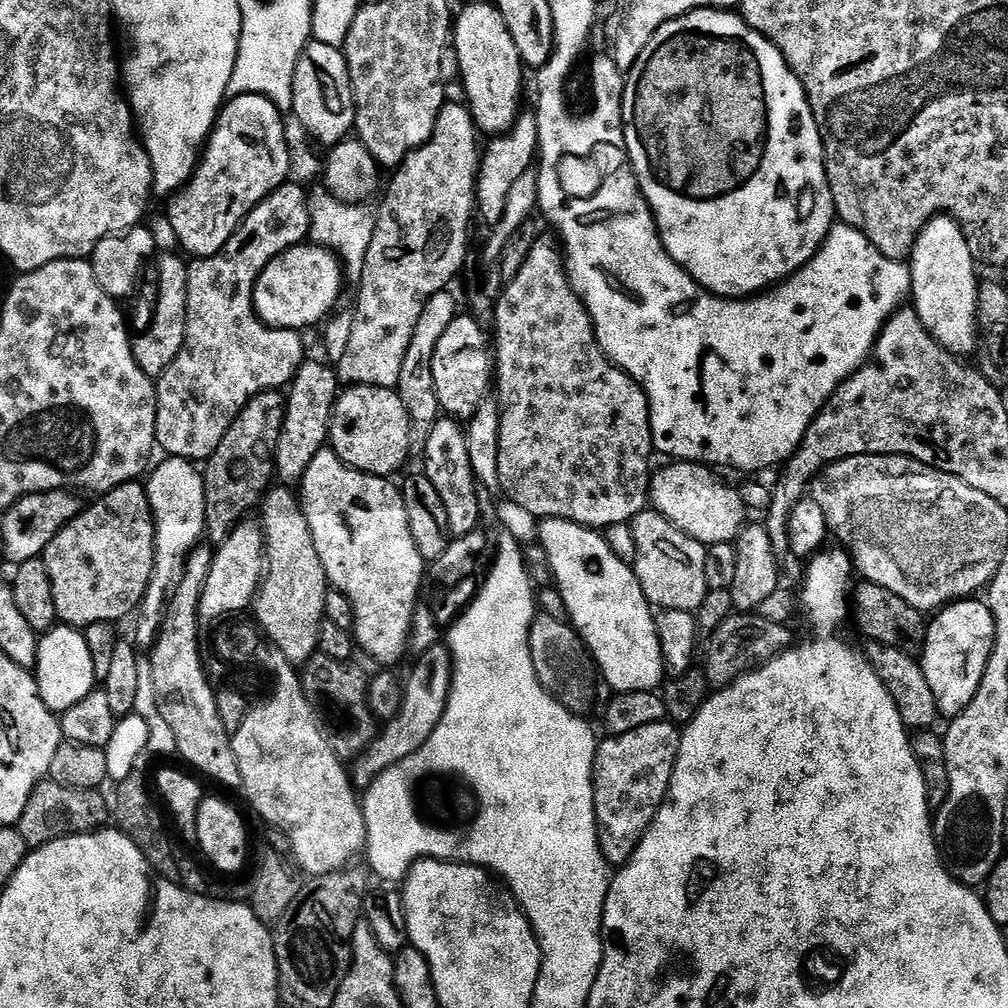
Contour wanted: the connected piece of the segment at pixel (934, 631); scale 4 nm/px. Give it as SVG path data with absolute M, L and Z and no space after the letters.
M961 598L941 607L931 617L922 653L922 667L926 682L930 682L930 690L934 690L941 717L960 716L966 706L974 702L995 640L996 627L992 611L988 609L987 603L980 601L979 604L976 598Z

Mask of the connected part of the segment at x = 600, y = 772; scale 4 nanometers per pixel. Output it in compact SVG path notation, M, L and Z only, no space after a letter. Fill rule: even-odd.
M665 722L641 726L638 730L630 730L630 734L609 735L608 740L599 741L592 767L592 789L600 849L609 865L623 866L630 862L645 830L668 799L681 735L677 725Z

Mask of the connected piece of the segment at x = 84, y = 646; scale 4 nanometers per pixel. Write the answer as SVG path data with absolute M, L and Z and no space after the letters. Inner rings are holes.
M57 626L39 637L40 649L36 655L34 675L40 688L40 697L51 712L63 714L70 706L82 702L86 694L97 687L94 658L83 631L71 626Z

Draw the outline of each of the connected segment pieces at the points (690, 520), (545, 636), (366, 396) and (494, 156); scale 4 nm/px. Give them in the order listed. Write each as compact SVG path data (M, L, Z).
M668 462L665 468L657 467L652 472L650 485L650 504L661 512L670 523L678 526L699 544L727 544L735 541L740 529L746 523L744 499L739 491L731 488L724 480L715 476L711 467L695 462Z
M540 614L532 621L528 641L534 670L545 690L563 708L570 710L576 716L591 717L591 712L595 710L596 703L600 700L602 677L591 652L584 644L584 639L576 633L576 629L567 619L559 620Z
M369 384L348 386L336 397L336 408L332 411L332 426L330 429L330 448L344 464L357 468L371 476L385 478L395 477L395 472L408 460L412 452L412 424L414 417L408 413L399 391L391 388L379 388Z
M517 115L515 124L507 132L487 141L486 151L480 163L480 181L476 184L478 212L488 226L494 226L506 210L506 198L510 198L510 186L522 178L537 163L540 134L535 115Z

